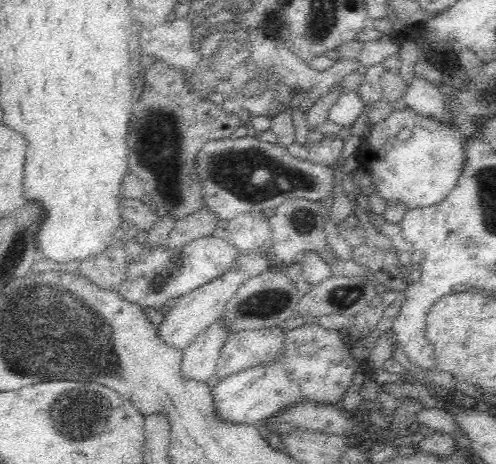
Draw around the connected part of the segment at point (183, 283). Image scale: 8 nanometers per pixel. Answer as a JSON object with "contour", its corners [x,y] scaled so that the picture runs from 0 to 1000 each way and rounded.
{"contour":[[[448,502],[419,504],[351,543],[333,539],[327,528],[319,539],[294,539],[292,526],[288,537],[286,552],[274,565],[258,563],[254,603],[238,629],[246,644],[288,666],[329,668],[343,644],[355,647],[446,597],[480,560],[480,541]]]}

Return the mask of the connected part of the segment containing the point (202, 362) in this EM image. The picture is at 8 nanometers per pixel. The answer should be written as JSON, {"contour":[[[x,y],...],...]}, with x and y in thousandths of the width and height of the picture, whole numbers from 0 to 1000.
{"contour":[[[431,694],[411,720],[399,722],[387,741],[369,754],[363,804],[375,817],[411,823],[431,810],[444,750],[458,733],[458,707],[450,694]]]}

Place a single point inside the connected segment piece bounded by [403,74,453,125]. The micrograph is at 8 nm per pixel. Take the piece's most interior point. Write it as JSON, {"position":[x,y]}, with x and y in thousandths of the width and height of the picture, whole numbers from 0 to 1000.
{"position":[847,205]}

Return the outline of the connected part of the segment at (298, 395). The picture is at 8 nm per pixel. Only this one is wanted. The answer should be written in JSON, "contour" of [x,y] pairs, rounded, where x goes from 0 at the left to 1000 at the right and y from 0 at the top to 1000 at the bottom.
{"contour":[[[619,694],[575,718],[575,752],[563,778],[520,787],[440,821],[425,836],[431,886],[450,907],[512,916],[609,862],[679,873],[710,832],[718,789],[722,778],[679,711],[659,711],[639,696]]]}

